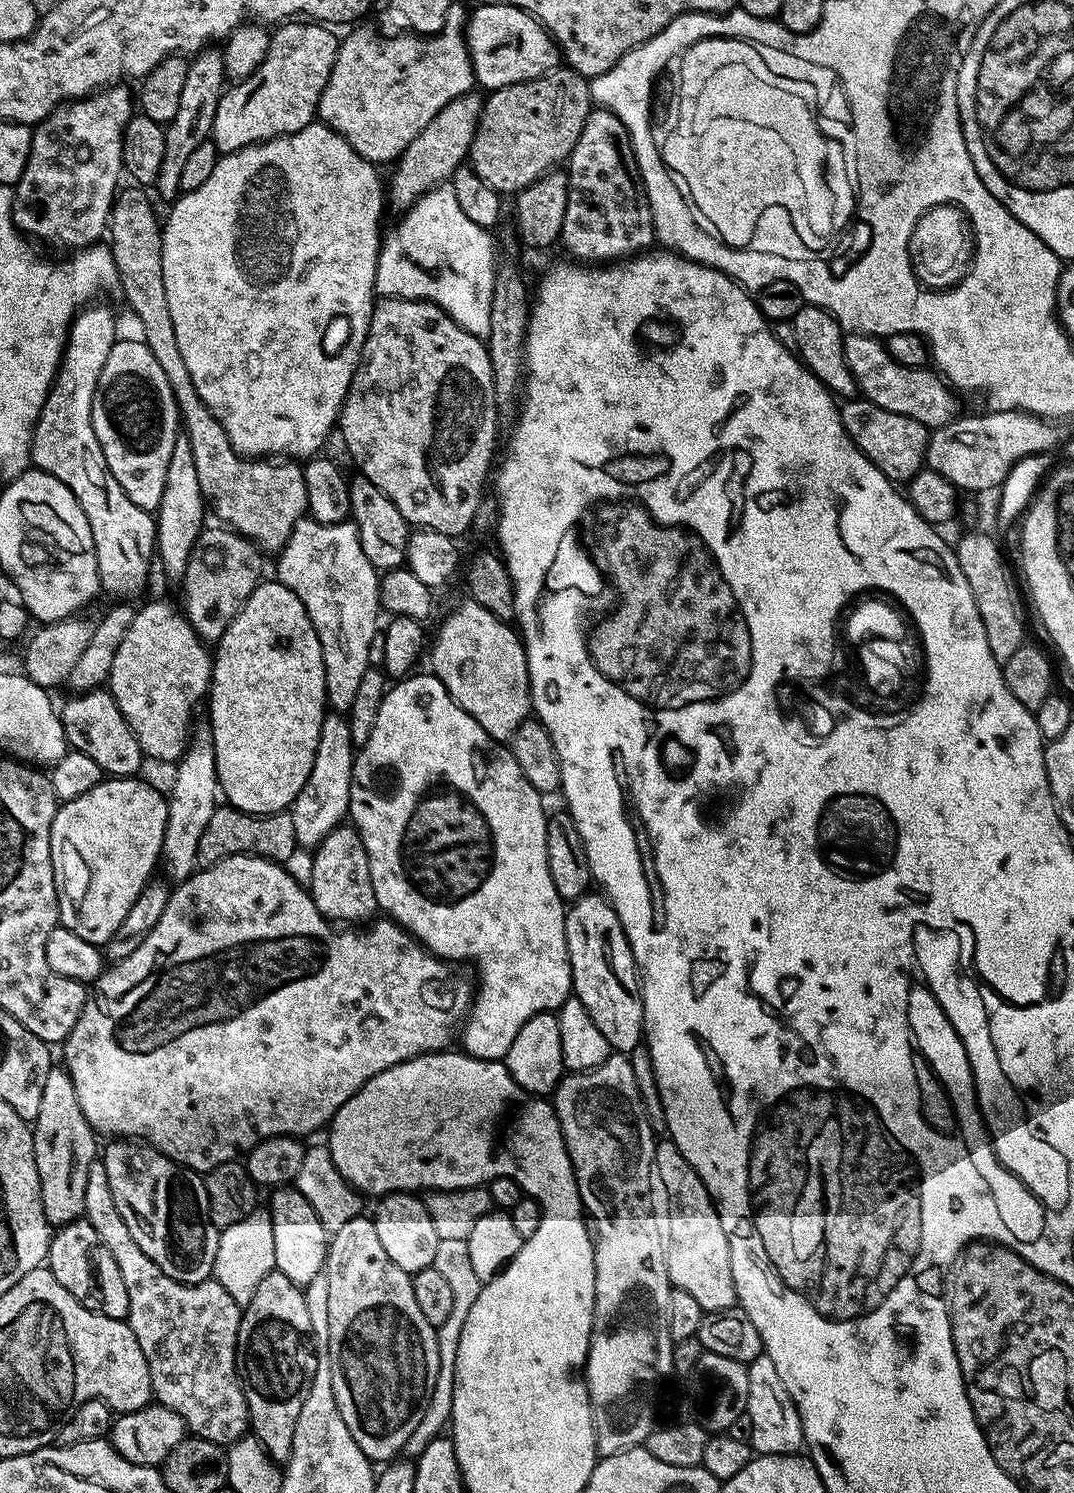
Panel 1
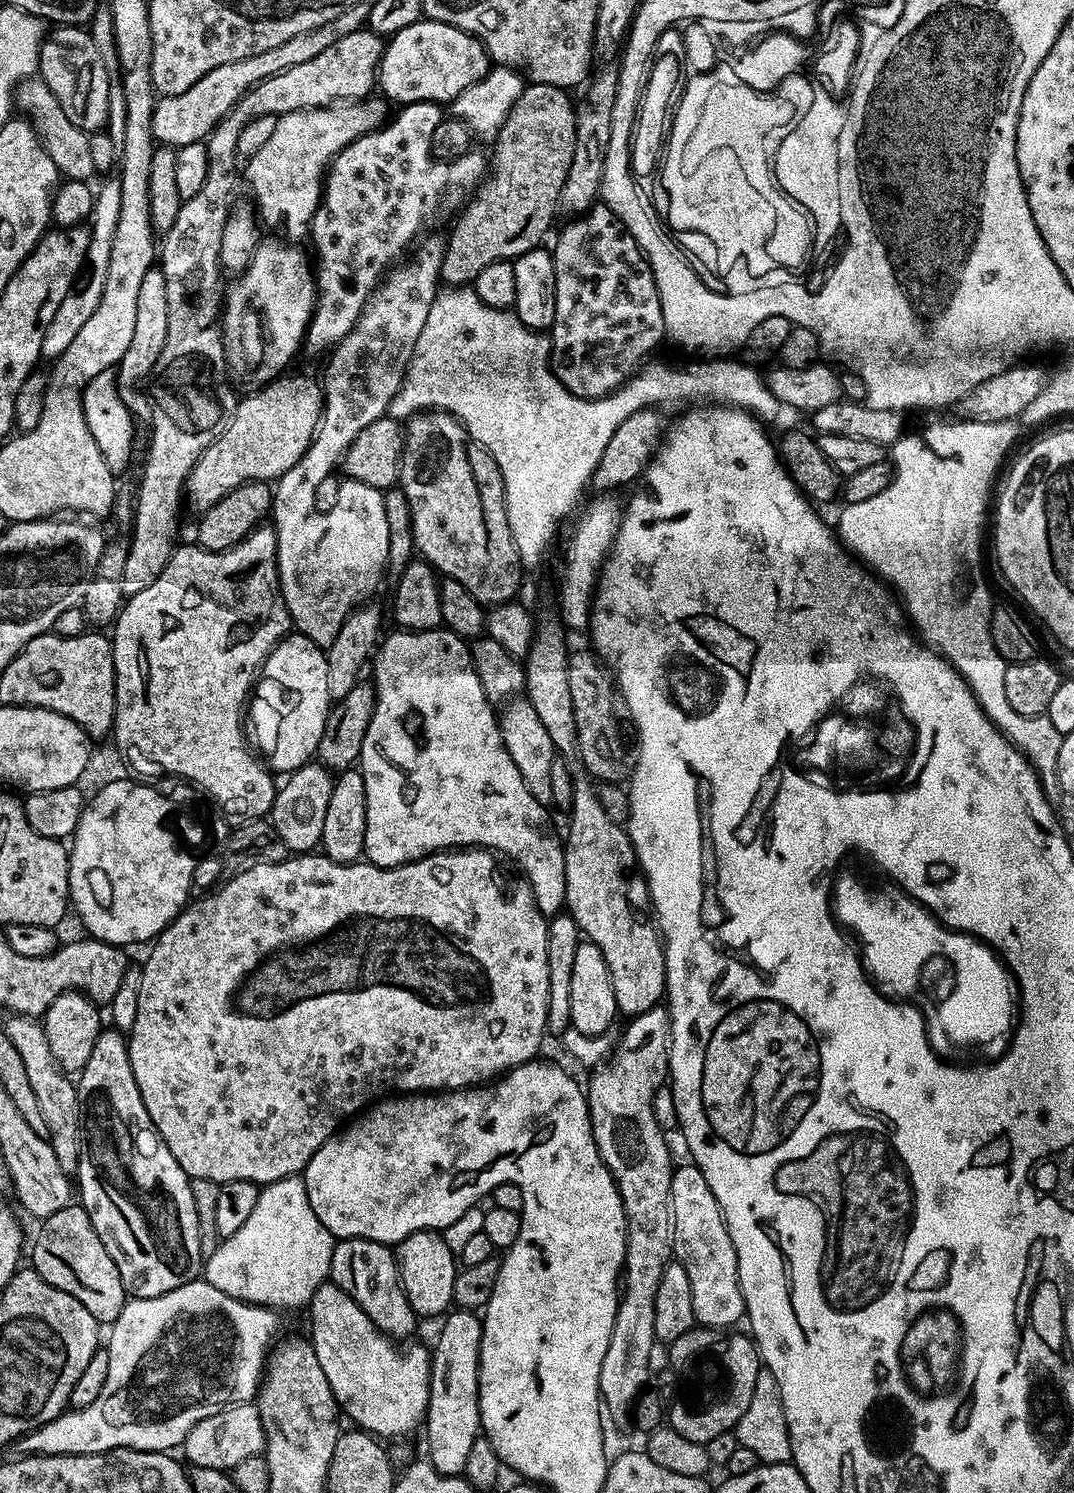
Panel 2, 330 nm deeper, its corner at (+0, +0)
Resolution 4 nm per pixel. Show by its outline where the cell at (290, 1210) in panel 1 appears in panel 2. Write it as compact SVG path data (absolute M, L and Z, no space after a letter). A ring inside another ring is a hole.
M331 1282L315 1291L308 1311L312 1349L330 1382L337 1409L348 1415L357 1429L377 1438L408 1436L425 1423L432 1378L432 1354L427 1347L413 1342L401 1347L370 1322L366 1310L350 1294Z

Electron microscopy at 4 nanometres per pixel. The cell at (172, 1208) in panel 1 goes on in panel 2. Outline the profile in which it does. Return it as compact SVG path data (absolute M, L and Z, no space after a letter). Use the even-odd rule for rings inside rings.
M111 1026L101 1030L94 1042L94 1050L90 1050L90 1059L86 1062L84 1069L78 1073L75 1086L82 1121L80 1161L74 1173L74 1180L78 1185L78 1200L86 1210L98 1238L102 1238L102 1246L106 1246L106 1254L110 1254L110 1258L114 1258L114 1266L118 1266L118 1274L122 1278L127 1295L141 1300L142 1298L161 1296L170 1290L178 1290L178 1286L186 1286L186 1282L197 1279L202 1272L202 1257L198 1246L198 1214L194 1214L194 1197L190 1195L190 1177L182 1170L182 1166L178 1166L174 1154L170 1154L170 1146L166 1146L166 1142L158 1134L158 1130L142 1102L142 1094L138 1090L138 1082L134 1082L134 1070L130 1066L130 1054L125 1033L117 1032Z

